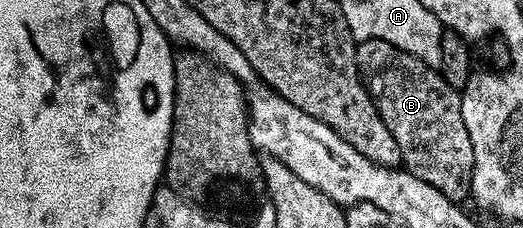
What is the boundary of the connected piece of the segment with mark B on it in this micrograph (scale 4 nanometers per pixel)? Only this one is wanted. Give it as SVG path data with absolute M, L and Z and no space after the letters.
M384 40L359 41L356 67L382 122L398 142L403 167L446 198L467 201L472 195L474 146L470 146L470 134L462 122L460 92L450 87L437 69Z

